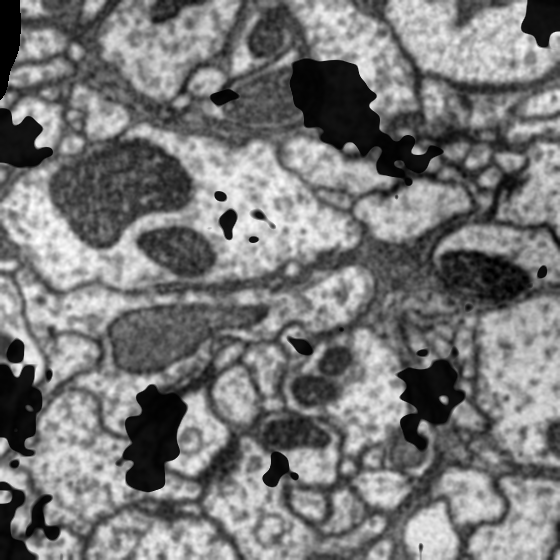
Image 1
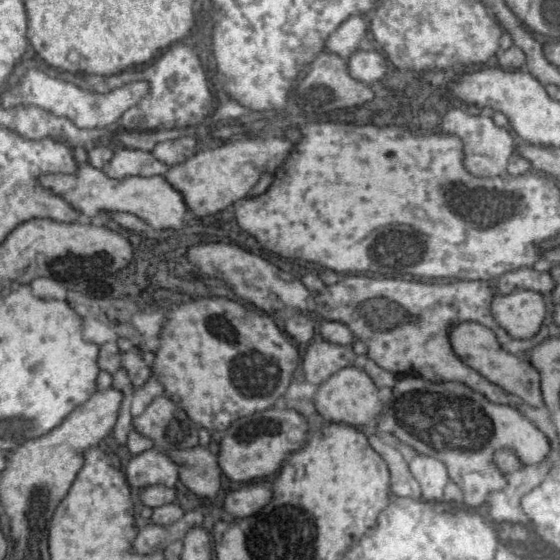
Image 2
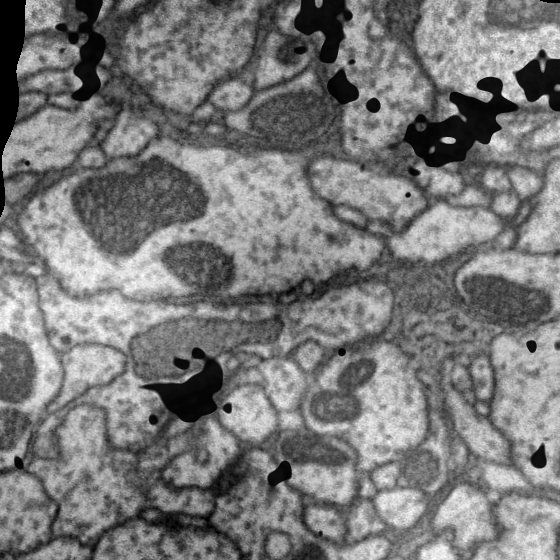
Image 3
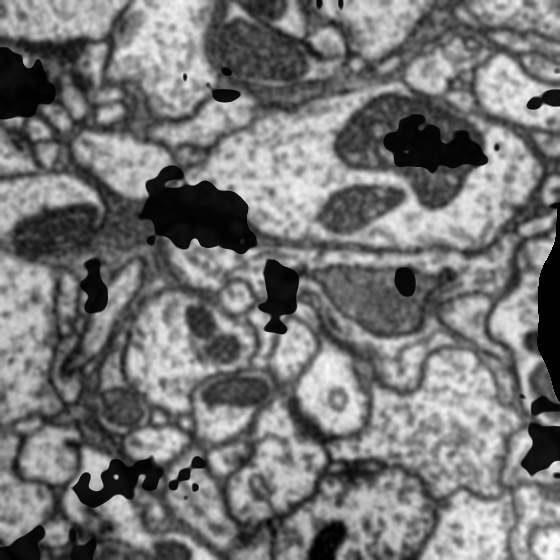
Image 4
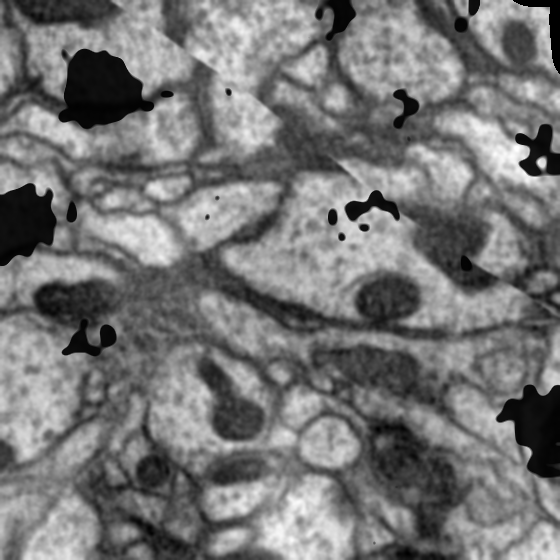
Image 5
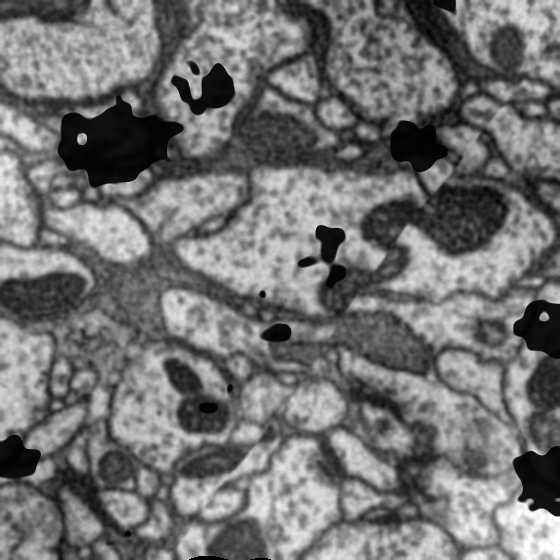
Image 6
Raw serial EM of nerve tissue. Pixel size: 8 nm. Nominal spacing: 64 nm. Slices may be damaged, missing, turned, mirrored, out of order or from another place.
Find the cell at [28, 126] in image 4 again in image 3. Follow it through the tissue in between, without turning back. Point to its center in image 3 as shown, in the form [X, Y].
[505, 205]

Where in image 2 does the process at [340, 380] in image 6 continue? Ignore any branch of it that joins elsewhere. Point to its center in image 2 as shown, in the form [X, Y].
[324, 358]

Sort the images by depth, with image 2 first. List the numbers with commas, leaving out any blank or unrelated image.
2, 5, 6, 3, 1, 4

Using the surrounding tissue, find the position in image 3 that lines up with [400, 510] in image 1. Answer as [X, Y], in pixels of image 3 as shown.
[409, 531]

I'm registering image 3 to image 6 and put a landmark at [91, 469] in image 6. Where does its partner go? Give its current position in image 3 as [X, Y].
[445, 469]

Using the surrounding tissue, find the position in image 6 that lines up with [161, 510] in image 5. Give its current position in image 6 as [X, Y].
[125, 505]

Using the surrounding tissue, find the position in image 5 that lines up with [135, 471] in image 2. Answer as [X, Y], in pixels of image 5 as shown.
[111, 506]

